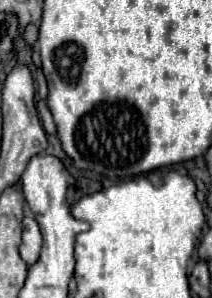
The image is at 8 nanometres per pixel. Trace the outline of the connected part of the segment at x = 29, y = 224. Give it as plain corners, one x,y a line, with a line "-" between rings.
25,216
23,218
23,242
21,242
21,258
25,260
27,266
33,266
39,260
39,252
41,252
41,232
39,232
39,224
31,218

